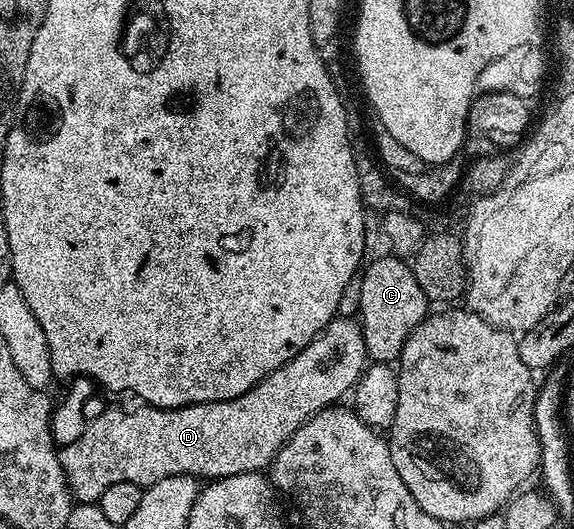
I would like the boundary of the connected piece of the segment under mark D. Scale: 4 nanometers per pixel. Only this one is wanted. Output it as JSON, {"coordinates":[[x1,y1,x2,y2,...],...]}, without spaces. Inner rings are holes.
{"coordinates":[[337,316,321,333,311,341,294,359,278,367,266,379,262,379,250,391,229,401,211,401,197,405,183,405,177,409,159,409,153,405,141,404,140,409,108,409,89,420,82,435,74,443,59,450,60,462,68,480,72,496,80,503,99,502,102,491,114,483,134,483,147,487,170,475,190,475,197,479,215,479,258,473,267,470,278,455,278,451,305,425,315,413,335,406,339,397,353,392,356,381,369,360,364,342,364,331,359,320]]}

